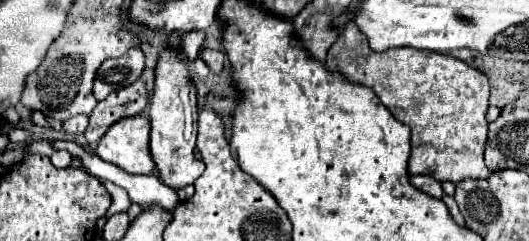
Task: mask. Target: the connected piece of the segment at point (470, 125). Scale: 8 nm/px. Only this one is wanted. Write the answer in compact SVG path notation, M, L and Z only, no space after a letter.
M349 23L339 39L331 45L325 61L327 69L343 75L347 81L357 85L365 85L373 89L379 101L389 109L389 113L411 127L411 157L409 157L409 175L431 175L439 183L451 181L459 183L463 179L487 179L489 169L483 161L483 151L487 143L487 99L489 99L489 83L487 77L469 67L467 63L433 51L419 51L411 47L389 49L385 53L375 53L367 47L367 41L361 37L359 29Z

